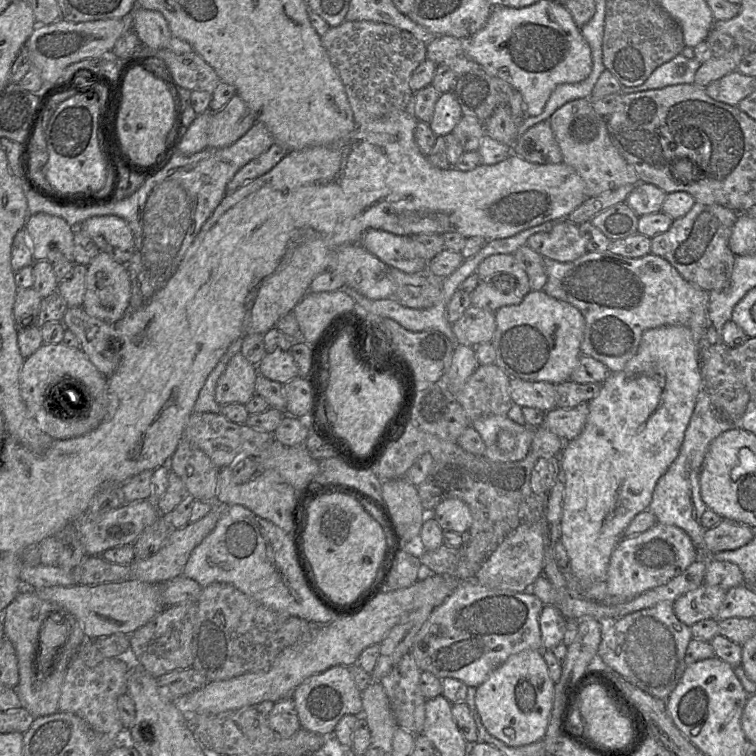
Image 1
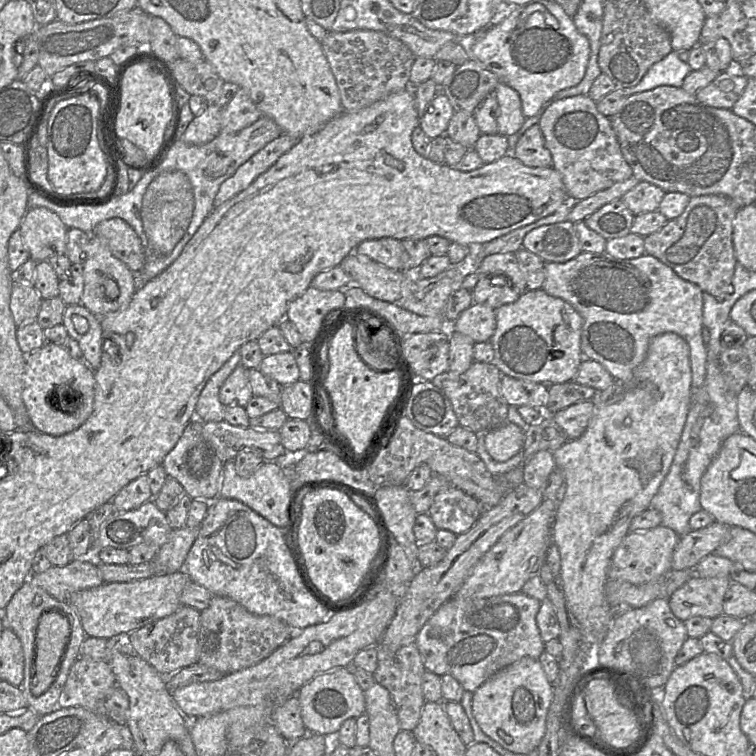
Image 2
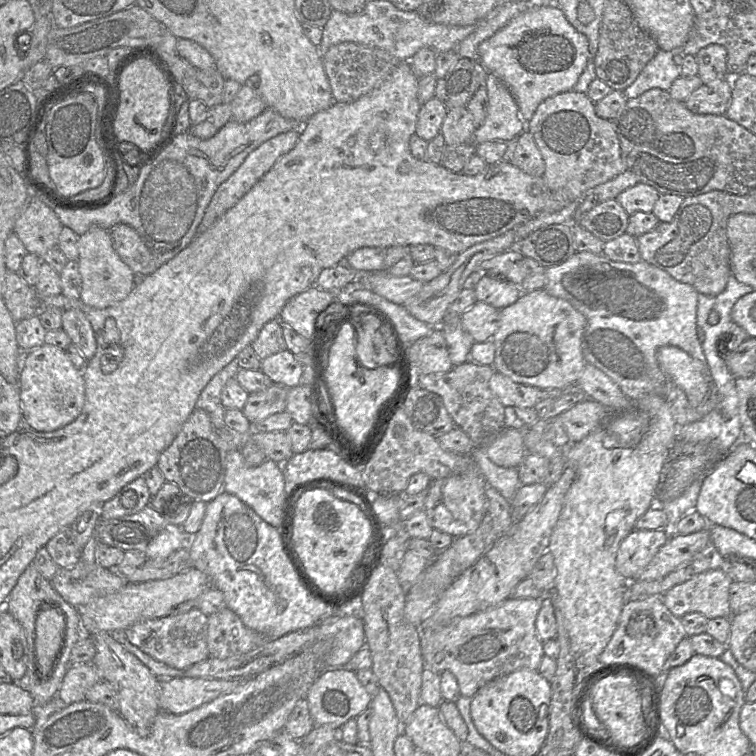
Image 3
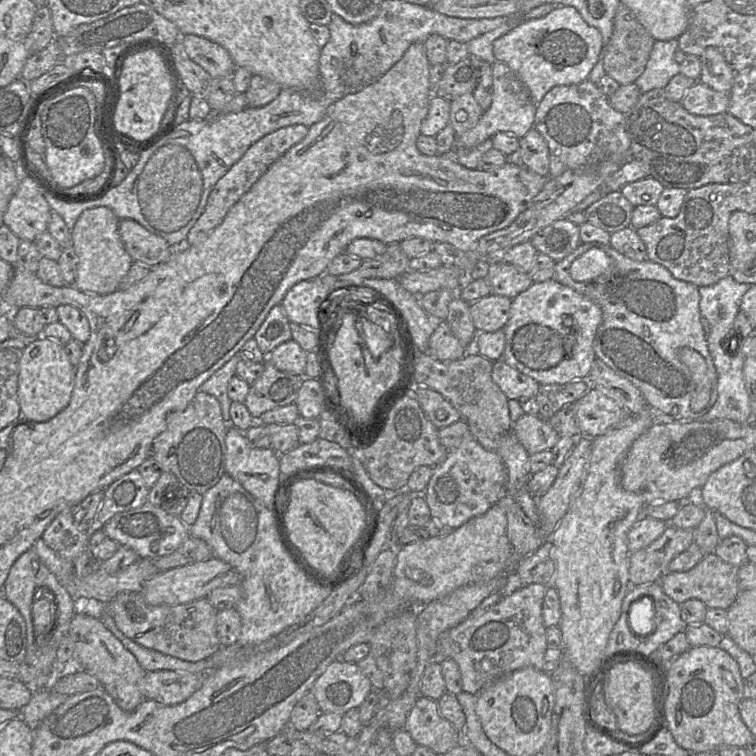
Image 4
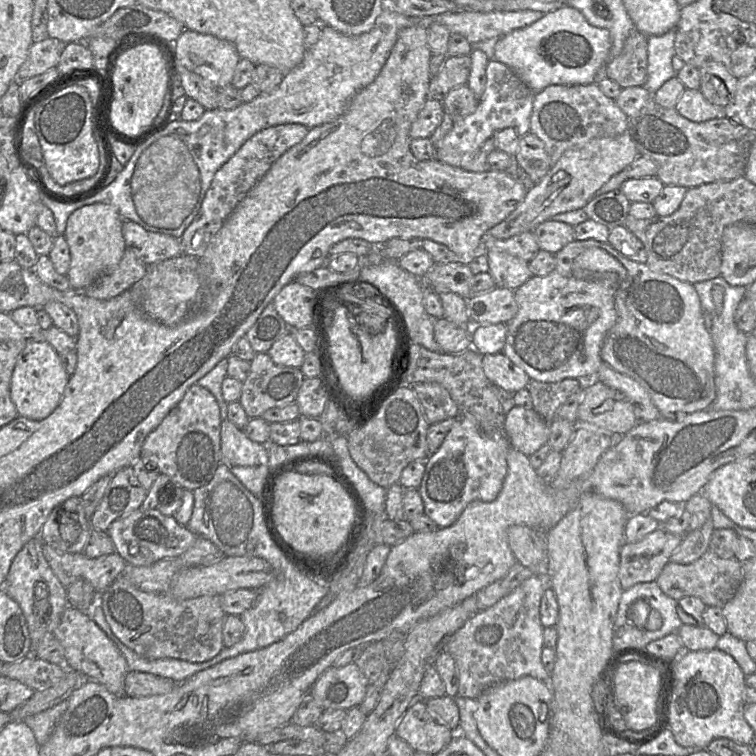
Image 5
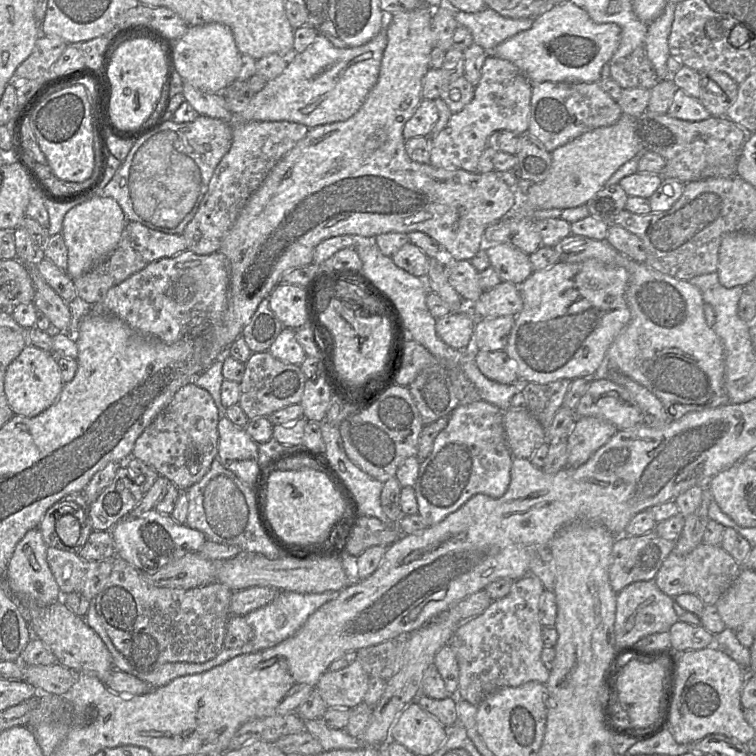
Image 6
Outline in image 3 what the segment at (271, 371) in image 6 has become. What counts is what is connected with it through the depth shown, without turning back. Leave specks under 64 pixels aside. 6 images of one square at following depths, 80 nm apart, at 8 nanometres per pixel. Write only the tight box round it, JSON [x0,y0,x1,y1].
[243,383,288,422]

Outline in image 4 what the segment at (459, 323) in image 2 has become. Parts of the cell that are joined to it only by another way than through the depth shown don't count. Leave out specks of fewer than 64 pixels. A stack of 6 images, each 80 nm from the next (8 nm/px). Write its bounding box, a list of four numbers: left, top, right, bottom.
[469,293,511,332]

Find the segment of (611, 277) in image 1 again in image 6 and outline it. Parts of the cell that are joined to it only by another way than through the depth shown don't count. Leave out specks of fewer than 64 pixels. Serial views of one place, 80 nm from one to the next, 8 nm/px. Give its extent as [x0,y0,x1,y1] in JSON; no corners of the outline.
[554,234,728,421]

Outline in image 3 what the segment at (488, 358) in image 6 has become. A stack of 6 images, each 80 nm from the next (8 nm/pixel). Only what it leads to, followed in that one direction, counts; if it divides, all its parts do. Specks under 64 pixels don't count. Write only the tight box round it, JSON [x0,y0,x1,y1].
[490,372,541,408]

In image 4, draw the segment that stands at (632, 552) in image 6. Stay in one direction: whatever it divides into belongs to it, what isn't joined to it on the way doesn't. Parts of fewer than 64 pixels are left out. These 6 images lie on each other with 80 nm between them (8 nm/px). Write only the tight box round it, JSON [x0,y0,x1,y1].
[630,524,693,586]

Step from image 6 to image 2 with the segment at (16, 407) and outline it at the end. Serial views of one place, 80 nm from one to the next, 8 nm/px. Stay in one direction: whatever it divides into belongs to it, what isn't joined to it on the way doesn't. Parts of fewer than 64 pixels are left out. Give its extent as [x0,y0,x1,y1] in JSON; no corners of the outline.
[22,345,94,436]

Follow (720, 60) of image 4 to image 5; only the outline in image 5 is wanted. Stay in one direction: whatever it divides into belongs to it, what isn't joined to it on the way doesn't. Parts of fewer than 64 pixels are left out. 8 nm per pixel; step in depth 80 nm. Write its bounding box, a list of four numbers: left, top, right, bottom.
[700,61,737,107]

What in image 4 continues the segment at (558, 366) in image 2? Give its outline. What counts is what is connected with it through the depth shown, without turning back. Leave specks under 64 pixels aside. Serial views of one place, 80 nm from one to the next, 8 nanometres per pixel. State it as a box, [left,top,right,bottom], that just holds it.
[501,278,601,385]

